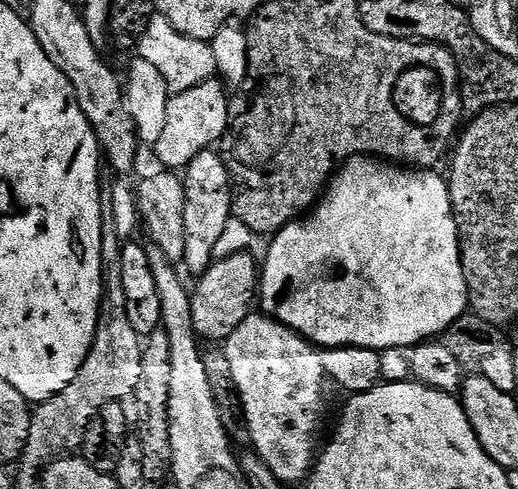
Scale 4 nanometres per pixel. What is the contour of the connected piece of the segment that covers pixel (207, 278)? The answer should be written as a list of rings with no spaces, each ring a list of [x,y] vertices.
[[[242,250],[228,257],[216,259],[215,261],[212,261],[208,269],[204,270],[204,272],[196,279],[197,284],[195,288],[194,286],[192,287],[192,290],[190,293],[191,295],[190,314],[191,314],[191,320],[193,322],[194,330],[196,332],[196,335],[198,335],[200,339],[204,340],[204,338],[208,338],[209,340],[208,343],[211,343],[211,344],[222,343],[226,338],[230,336],[232,331],[234,331],[236,327],[238,327],[240,323],[242,323],[244,319],[246,319],[249,316],[249,310],[247,310],[247,308],[250,306],[251,302],[252,304],[254,303],[255,295],[258,287],[258,275],[259,275],[259,266],[258,266],[257,260],[255,262],[254,258],[249,253],[250,251]]]

